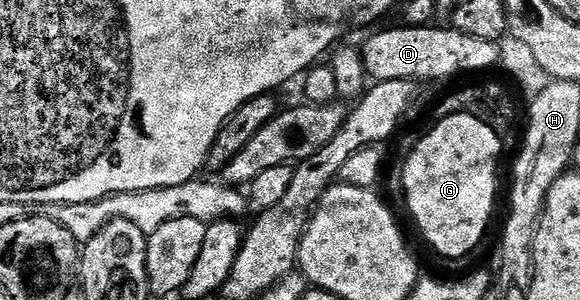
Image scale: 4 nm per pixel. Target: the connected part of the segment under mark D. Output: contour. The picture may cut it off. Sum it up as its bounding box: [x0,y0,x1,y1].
[362,26,500,81]

